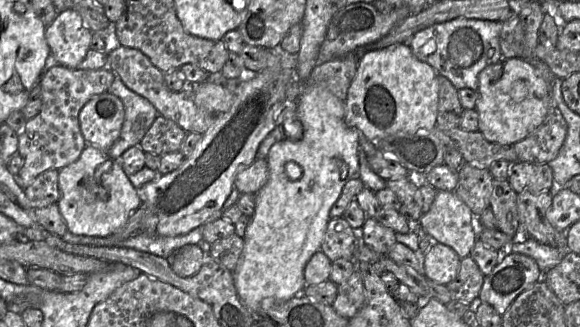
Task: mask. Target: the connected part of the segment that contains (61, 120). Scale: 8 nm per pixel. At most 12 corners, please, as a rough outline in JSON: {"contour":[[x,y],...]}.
{"contour":[[53,66],[40,112],[16,133],[23,189],[86,146],[79,112],[108,92],[109,68]]}

